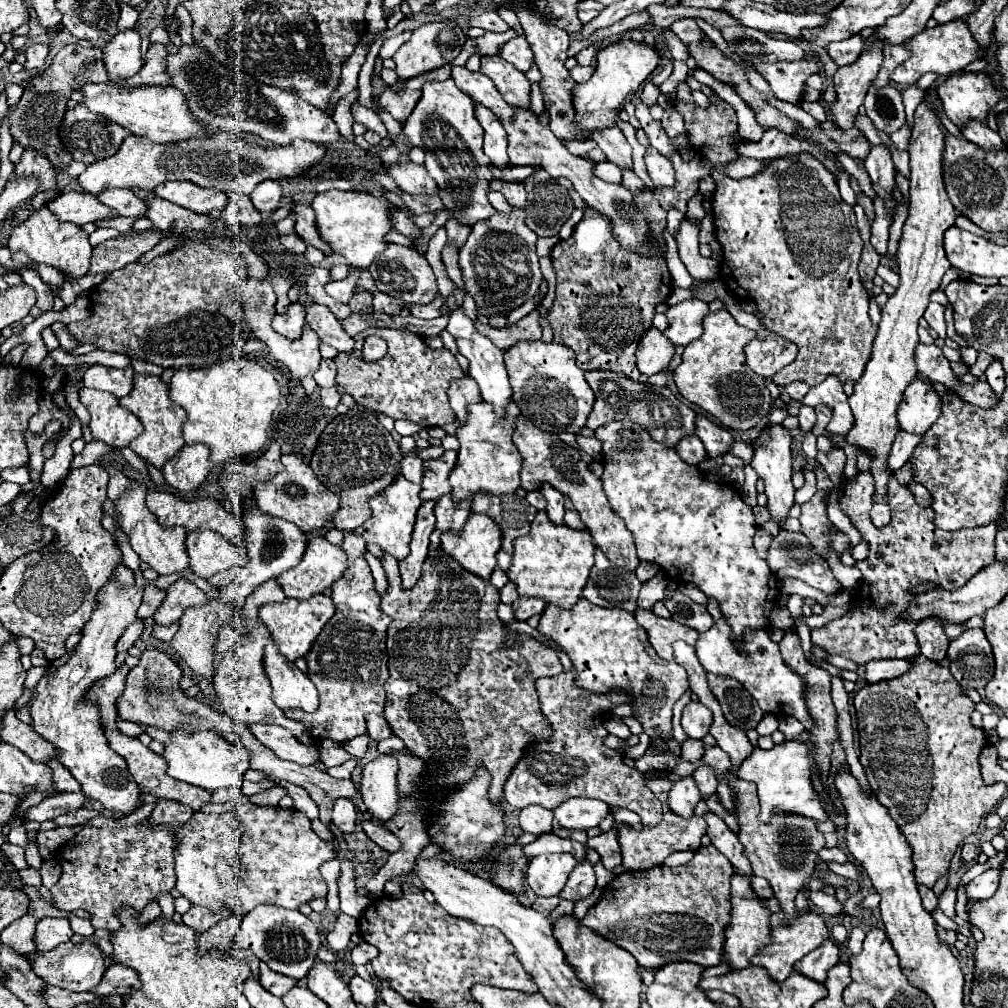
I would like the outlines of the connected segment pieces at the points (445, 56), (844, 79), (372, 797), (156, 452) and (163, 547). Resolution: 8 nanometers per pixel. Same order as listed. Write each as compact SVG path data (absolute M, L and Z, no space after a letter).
M446 20L446 22L434 22L434 24L424 24L420 28L414 30L412 38L400 46L400 50L394 54L394 62L396 62L396 74L398 74L398 82L392 86L394 92L402 92L404 90L404 82L420 76L424 72L442 68L446 64L450 64L462 50L466 42L466 34L460 28L458 20Z
M874 36L864 40L864 50L860 58L850 64L838 68L834 74L834 90L836 100L830 106L830 120L840 128L854 128L854 120L858 108L864 102L866 90L870 88L870 80L878 74L882 64L882 42L876 42Z
M380 754L362 770L360 792L368 814L376 824L386 822L396 814L398 806L398 760L392 754Z
M134 374L134 390L126 398L120 398L118 402L122 406L126 406L128 410L132 410L144 424L144 432L130 442L130 448L138 456L146 458L156 468L162 468L166 460L170 460L174 454L178 454L178 450L184 446L182 424L186 422L186 412L170 400L168 384L162 382L160 376Z
M132 480L130 488L114 502L114 510L118 514L118 526L120 530L128 536L132 550L150 566L154 568L158 574L174 574L174 572L182 572L184 568L188 568L190 560L186 554L186 530L180 530L180 526L174 528L166 528L158 522L158 518L154 518L154 514L148 510L144 496L146 496L148 488L136 480Z

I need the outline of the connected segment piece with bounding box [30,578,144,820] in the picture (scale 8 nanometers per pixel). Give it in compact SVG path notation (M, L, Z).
M114 578L106 582L106 586L98 592L96 608L92 618L82 630L82 638L70 656L70 660L60 666L54 674L44 676L30 702L30 716L34 730L58 750L58 760L70 770L70 774L78 780L84 796L92 800L100 800L106 810L114 814L116 820L122 820L136 812L142 806L140 790L134 778L128 772L128 766L122 756L118 756L106 742L106 736L98 722L98 706L92 702L84 702L86 690L92 682L102 676L108 676L116 670L116 642L120 634L136 620L136 610L142 602L142 588L120 586Z

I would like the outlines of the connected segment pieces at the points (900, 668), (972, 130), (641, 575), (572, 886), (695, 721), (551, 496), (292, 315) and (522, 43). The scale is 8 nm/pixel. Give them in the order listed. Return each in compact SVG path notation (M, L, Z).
M878 660L878 662L868 662L864 668L868 682L880 682L890 678L900 678L902 674L906 674L906 670L912 668L912 660Z
M966 122L966 126L960 128L960 132L974 144L982 148L1002 148L1004 142L996 130L992 130L986 122Z
M640 562L638 568L636 568L636 576L638 576L638 580L642 584L648 582L650 578L654 578L658 572L660 572L660 568L656 564L652 564L652 562Z
M584 860L570 874L560 898L570 900L570 902L578 902L578 900L584 900L586 896L590 896L594 892L594 888L596 888L596 876L594 876L592 864L588 860Z
M690 702L682 712L682 728L690 738L704 738L712 726L712 714L702 702Z
M542 486L540 492L544 494L544 498L548 500L548 508L546 514L554 524L564 524L564 498L562 494L558 494L558 490L554 490L552 486Z
M296 302L296 304L290 304L286 308L284 314L276 314L274 316L274 330L290 340L296 340L302 336L302 324L304 324L304 316L306 316L306 308L304 304Z
M524 36L512 38L508 44L504 44L500 50L500 56L522 72L528 72L534 66L534 52L530 50L530 44L526 42Z

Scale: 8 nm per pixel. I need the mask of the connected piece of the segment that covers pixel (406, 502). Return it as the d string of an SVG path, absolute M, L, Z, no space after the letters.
M398 474L398 478L394 480L394 486L386 486L386 490L382 490L382 494L376 494L374 498L370 498L370 506L372 506L372 518L366 520L356 534L362 536L368 542L378 542L382 552L392 554L396 560L404 560L410 554L410 538L412 538L412 530L414 530L414 520L416 520L416 512L422 504L420 496L420 484L412 484L406 482L406 478L402 478L402 474Z

